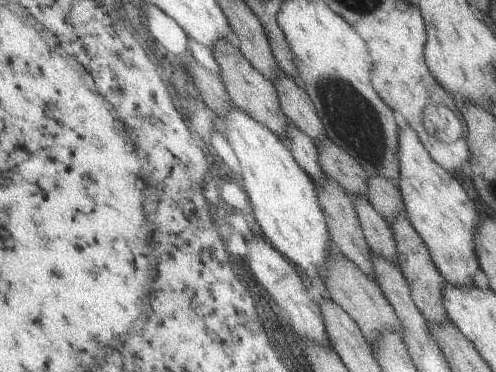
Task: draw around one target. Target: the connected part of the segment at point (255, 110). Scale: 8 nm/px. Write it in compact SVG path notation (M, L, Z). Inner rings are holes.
M230 39L222 40L213 49L214 60L217 61L219 66L218 76L221 78L223 85L225 86L225 91L227 92L229 100L234 104L234 106L241 108L246 111L247 115L250 115L257 123L263 124L267 129L270 129L274 134L279 136L279 139L285 140L284 129L288 124L288 120L285 114L282 112L279 98L277 95L277 90L273 85L273 82L266 78L254 65L239 51L236 43Z

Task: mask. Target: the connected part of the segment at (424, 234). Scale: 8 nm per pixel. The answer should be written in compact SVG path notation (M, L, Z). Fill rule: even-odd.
M402 122L397 142L397 159L399 173L395 184L403 200L404 213L413 229L427 244L432 262L446 283L457 287L474 285L473 277L479 262L473 238L480 220L474 202L466 195L458 177L434 162L419 141L417 132Z

